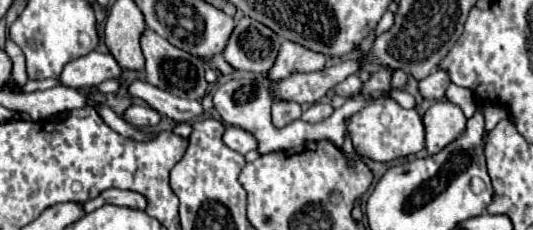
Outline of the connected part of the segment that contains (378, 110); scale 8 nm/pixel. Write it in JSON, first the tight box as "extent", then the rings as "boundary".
{"extent":[346,96,424,162],"boundary":[[[382,96],[366,102],[366,106],[350,118],[346,130],[352,140],[352,146],[356,148],[356,154],[378,162],[410,156],[424,148],[424,124],[418,110],[402,108],[392,96]]]}

